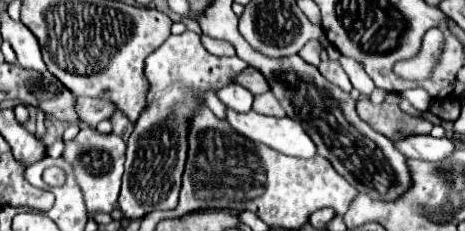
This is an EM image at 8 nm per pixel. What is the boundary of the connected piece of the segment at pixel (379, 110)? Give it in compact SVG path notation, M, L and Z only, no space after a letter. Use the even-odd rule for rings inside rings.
M367 98L357 102L357 114L365 120L373 130L381 132L391 140L403 140L411 134L429 134L433 124L425 118L413 118L405 114L399 106L393 104L371 104Z

